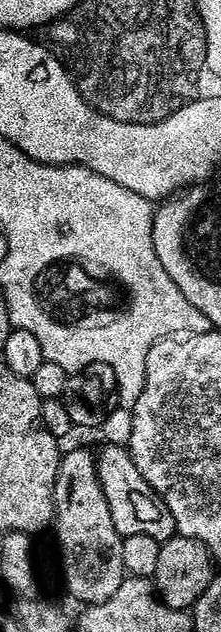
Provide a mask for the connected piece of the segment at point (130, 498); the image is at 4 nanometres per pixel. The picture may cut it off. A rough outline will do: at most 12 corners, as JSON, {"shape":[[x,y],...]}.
{"shape":[[128,448],[96,454],[119,535],[177,533],[171,511],[139,475]]}

